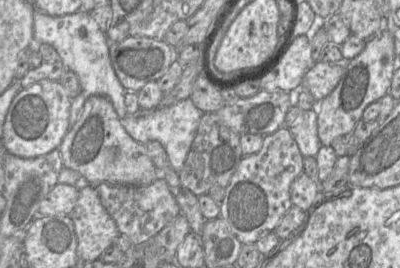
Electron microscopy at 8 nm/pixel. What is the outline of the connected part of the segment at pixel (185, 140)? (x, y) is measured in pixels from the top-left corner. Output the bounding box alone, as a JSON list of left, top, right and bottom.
[120,98,203,173]

